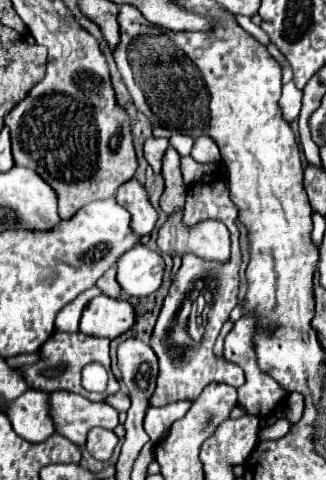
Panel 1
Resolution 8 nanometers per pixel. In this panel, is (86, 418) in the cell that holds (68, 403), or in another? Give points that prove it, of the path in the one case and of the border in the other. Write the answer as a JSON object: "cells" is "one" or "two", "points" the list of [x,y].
{"cells":"one","points":[[72,417]]}

